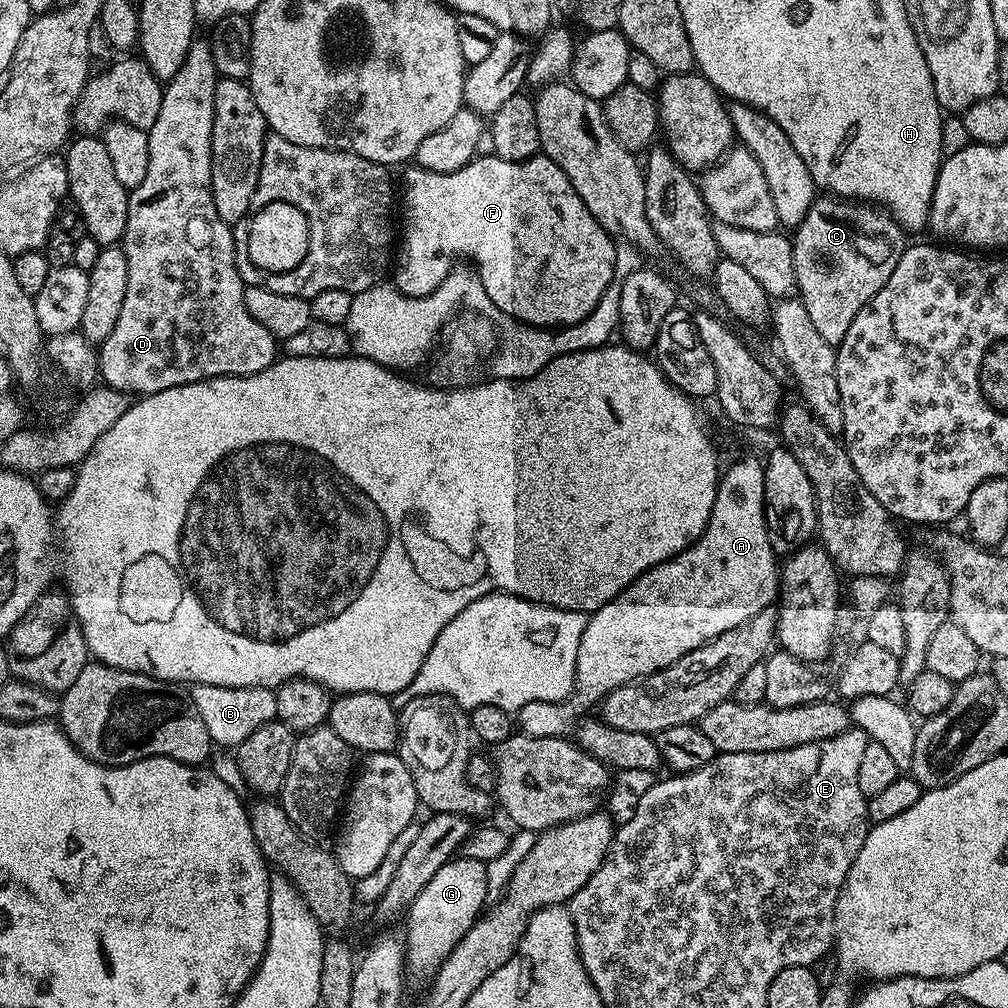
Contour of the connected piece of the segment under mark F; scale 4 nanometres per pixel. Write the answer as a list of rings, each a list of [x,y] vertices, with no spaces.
[[[484,154],[477,155],[469,164],[462,166],[462,170],[457,172],[447,172],[438,174],[437,172],[427,172],[424,168],[408,166],[404,172],[404,241],[399,241],[398,255],[394,260],[394,272],[396,268],[396,280],[394,286],[402,294],[407,296],[425,296],[436,289],[452,272],[454,262],[459,256],[465,256],[474,265],[475,271],[480,273],[480,281],[490,298],[492,308],[495,311],[505,312],[508,318],[513,321],[529,325],[534,328],[565,328],[568,324],[577,324],[598,306],[598,298],[602,298],[604,291],[610,284],[611,276],[614,274],[614,262],[617,241],[608,235],[608,231],[601,226],[586,210],[582,198],[570,186],[570,178],[562,174],[562,170],[548,156],[537,154],[528,160],[502,160],[493,159],[493,164],[488,164],[489,157]]]

